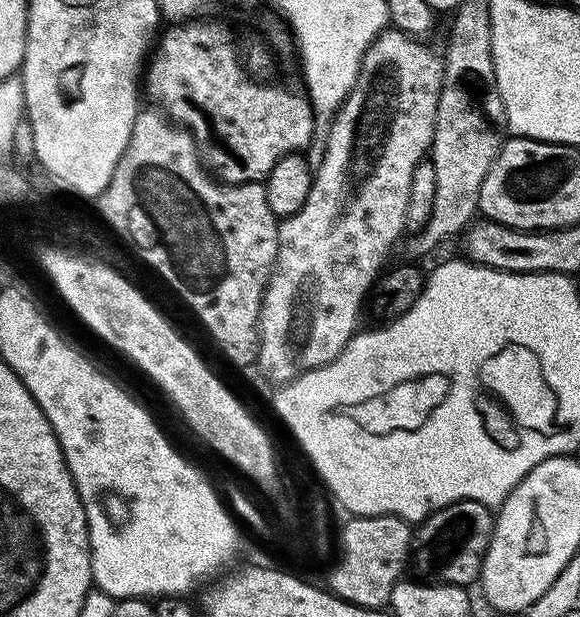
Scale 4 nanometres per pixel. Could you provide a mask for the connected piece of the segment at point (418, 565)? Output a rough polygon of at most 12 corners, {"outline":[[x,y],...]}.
{"outline":[[457,501],[413,530],[427,582],[470,587],[494,534],[491,506]]}

